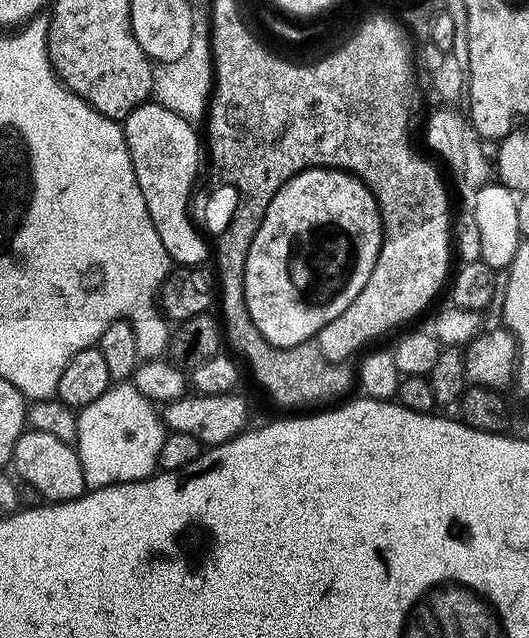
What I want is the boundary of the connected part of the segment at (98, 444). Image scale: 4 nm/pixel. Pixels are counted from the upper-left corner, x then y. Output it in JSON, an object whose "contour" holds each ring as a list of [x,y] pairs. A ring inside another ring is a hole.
{"contour":[[[131,382],[116,385],[114,390],[104,393],[81,411],[77,418],[77,440],[75,449],[83,464],[85,485],[89,488],[113,486],[117,482],[140,482],[158,469],[157,458],[167,437],[167,427],[155,411],[154,403],[144,398]]]}

